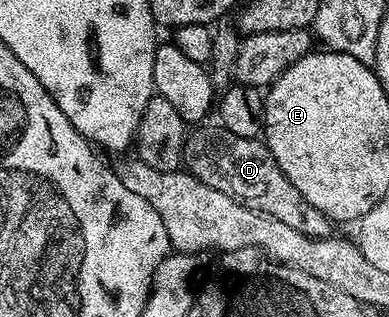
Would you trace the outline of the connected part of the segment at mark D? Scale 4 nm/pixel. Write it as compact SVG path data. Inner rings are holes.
M204 128L193 129L196 131L193 134L191 131L184 140L183 165L187 173L210 188L218 188L218 192L226 192L226 196L251 210L261 210L263 214L274 216L274 220L282 220L282 224L290 224L290 228L306 236L327 238L333 233L330 219L318 212L318 208L314 208L314 204L310 204L310 200L290 184L290 180L286 180L286 172L278 168L278 160L274 160L260 138L234 136L234 132L223 128L200 129Z

